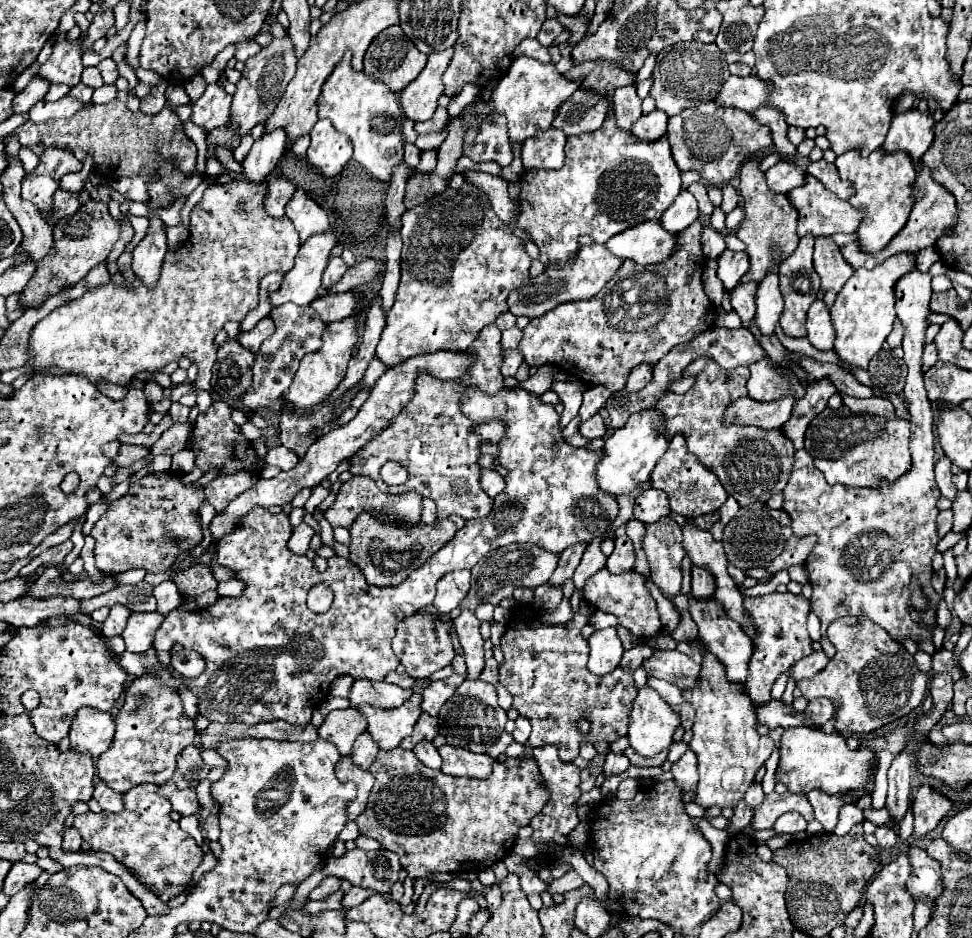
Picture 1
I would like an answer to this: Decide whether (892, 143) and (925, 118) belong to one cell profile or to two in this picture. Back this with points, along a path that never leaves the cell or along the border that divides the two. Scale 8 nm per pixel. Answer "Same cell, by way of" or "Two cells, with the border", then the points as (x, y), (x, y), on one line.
Same cell, by way of (903, 121)

